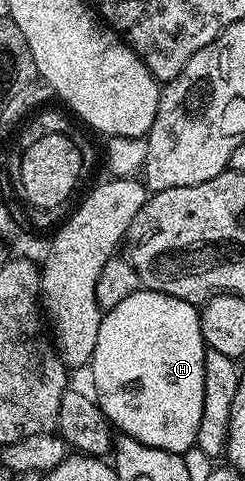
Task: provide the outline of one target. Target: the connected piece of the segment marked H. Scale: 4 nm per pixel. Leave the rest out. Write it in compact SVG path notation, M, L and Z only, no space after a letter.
M140 288L133 292L133 296L121 300L117 308L102 315L96 350L92 352L89 363L91 378L95 381L94 397L116 431L128 438L141 440L141 444L182 455L194 447L197 424L201 424L201 404L205 404L207 352L196 303Z

